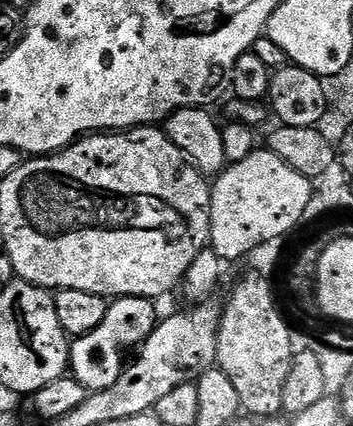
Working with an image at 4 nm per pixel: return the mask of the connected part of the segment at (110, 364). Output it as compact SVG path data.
M124 295L116 298L114 301L108 302L105 319L101 321L101 325L97 325L97 329L93 329L89 333L78 336L70 344L69 347L69 371L77 380L81 381L81 385L85 385L88 392L100 391L101 389L109 389L109 385L113 385L121 377L125 366L125 358L123 354L132 347L138 348L153 333L157 322L157 314L155 315L156 304L149 299L141 297L133 297L132 295Z

